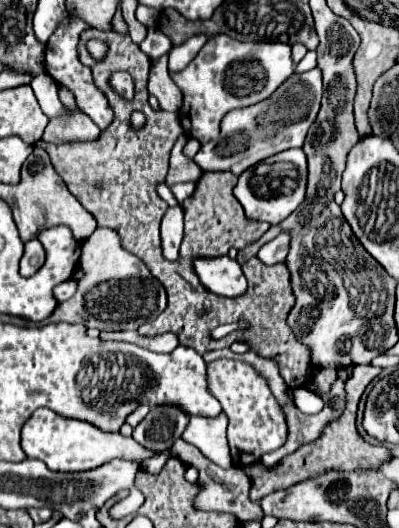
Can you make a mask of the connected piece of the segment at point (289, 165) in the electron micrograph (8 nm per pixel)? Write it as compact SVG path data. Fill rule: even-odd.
M291 148L285 152L279 152L253 168L245 170L239 176L237 186L233 188L235 198L245 210L247 220L257 220L257 222L269 222L269 224L279 224L285 220L305 198L305 184L307 184L307 160L303 150Z

